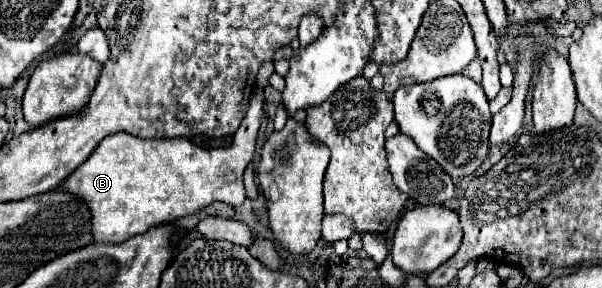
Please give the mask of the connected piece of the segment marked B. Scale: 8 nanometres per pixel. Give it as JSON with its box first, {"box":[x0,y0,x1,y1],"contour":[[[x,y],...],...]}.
{"box":[62,90,264,242],"contour":[[[256,90],[250,98],[248,112],[234,134],[234,140],[228,148],[200,148],[192,144],[188,138],[160,138],[160,140],[144,140],[136,138],[126,132],[116,132],[106,136],[96,150],[90,154],[90,158],[80,164],[62,184],[62,192],[70,192],[72,196],[78,196],[90,210],[92,216],[92,236],[96,242],[124,242],[134,234],[144,234],[148,228],[172,222],[176,218],[194,214],[196,210],[208,206],[210,202],[226,202],[230,206],[240,206],[246,200],[246,188],[242,182],[242,174],[246,164],[254,156],[256,148],[256,136],[260,130],[260,118],[262,118],[262,100],[264,92]]]}

